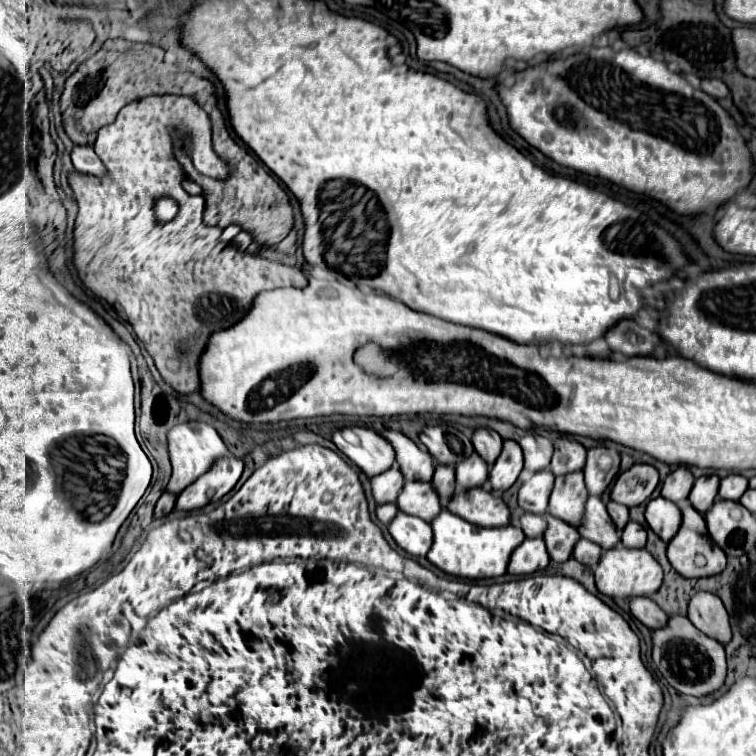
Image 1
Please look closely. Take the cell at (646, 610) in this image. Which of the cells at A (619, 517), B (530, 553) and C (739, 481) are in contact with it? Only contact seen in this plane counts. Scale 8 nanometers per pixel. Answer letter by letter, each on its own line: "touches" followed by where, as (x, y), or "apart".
A: apart
B: apart
C: apart

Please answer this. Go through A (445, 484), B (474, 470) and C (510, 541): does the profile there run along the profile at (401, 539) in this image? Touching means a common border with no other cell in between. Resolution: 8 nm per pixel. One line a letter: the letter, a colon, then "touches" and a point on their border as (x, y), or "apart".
A: apart
B: apart
C: touches (432, 538)

